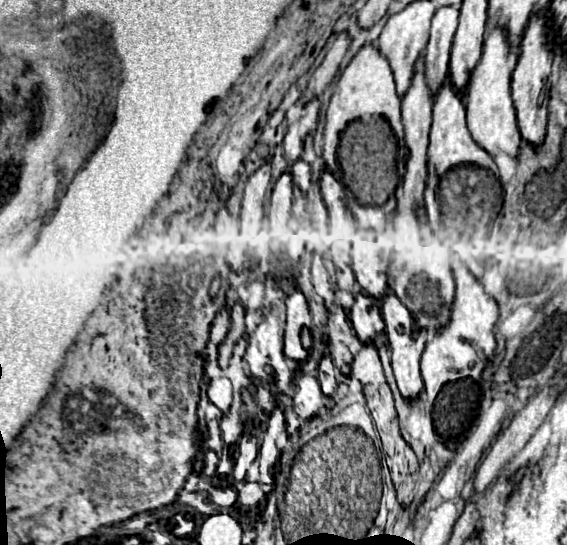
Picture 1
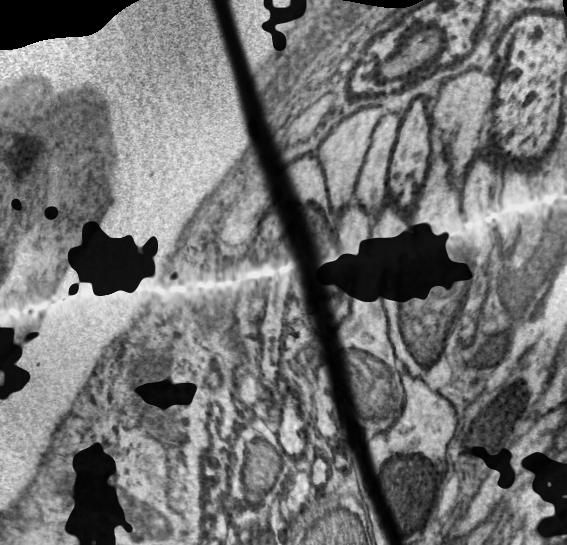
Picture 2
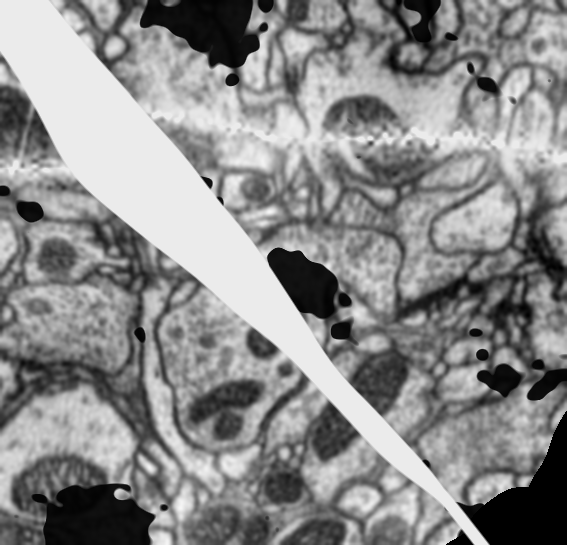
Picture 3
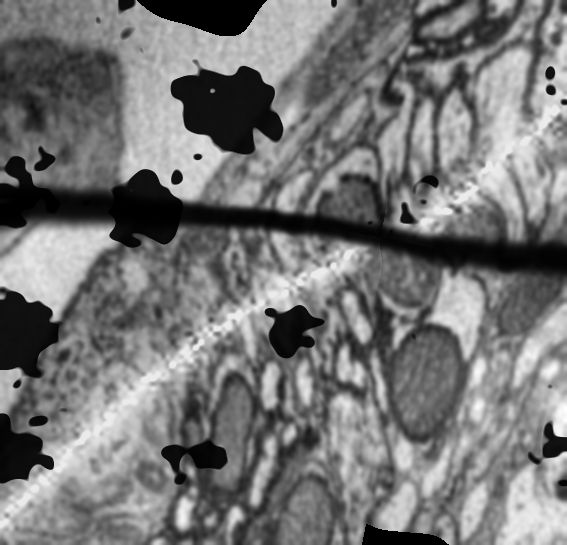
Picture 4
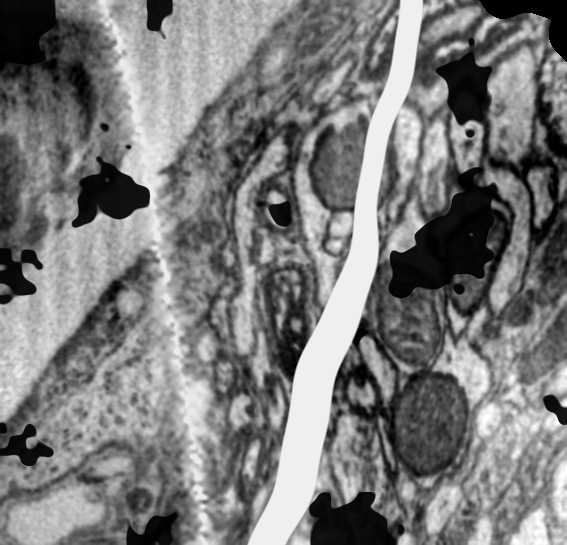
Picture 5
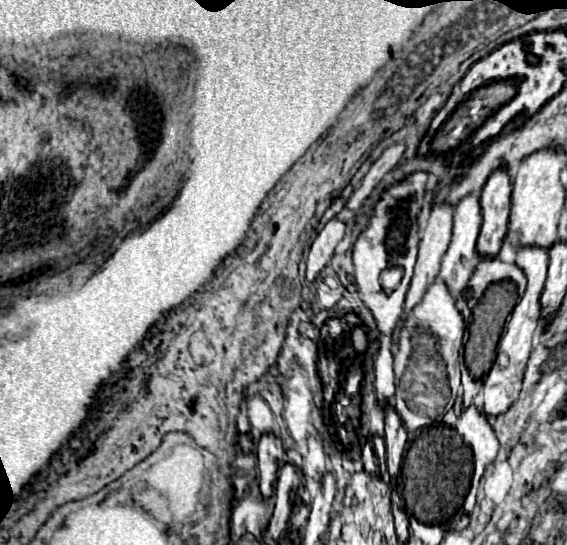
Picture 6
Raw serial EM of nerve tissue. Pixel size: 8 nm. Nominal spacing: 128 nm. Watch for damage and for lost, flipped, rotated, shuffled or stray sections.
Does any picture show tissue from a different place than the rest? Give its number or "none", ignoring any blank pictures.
3

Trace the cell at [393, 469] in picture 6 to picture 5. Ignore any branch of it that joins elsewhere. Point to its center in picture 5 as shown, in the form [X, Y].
[384, 376]

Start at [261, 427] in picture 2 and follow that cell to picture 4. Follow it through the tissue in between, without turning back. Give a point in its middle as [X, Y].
[233, 364]

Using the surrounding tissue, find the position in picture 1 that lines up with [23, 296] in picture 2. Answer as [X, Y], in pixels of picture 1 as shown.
[40, 206]

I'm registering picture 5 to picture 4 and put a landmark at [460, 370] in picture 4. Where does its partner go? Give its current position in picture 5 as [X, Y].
[468, 420]

